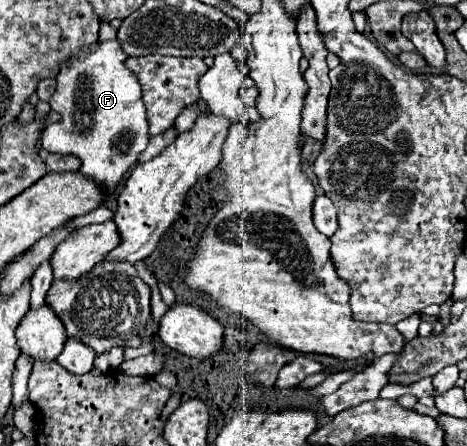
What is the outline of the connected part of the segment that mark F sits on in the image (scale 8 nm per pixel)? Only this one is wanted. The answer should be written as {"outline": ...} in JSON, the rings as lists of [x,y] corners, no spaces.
{"outline":[[[117,38],[105,42],[97,40],[73,52],[61,66],[57,90],[49,98],[51,110],[61,114],[61,122],[51,124],[41,136],[41,146],[45,150],[77,156],[81,160],[79,172],[97,180],[109,192],[115,190],[149,142],[149,122],[141,100],[141,84],[125,66],[127,58]]]}

